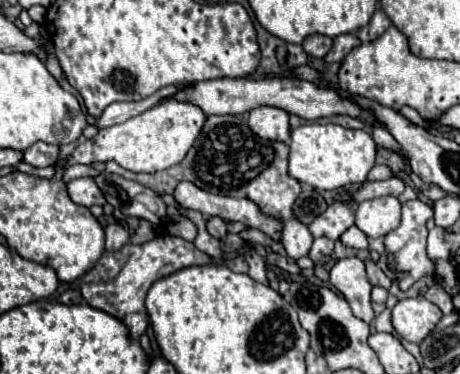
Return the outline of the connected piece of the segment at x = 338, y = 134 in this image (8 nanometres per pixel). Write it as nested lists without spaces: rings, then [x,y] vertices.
[[[302,124],[292,130],[290,176],[316,190],[340,190],[364,182],[376,162],[376,142],[366,130],[350,130],[338,124]]]

